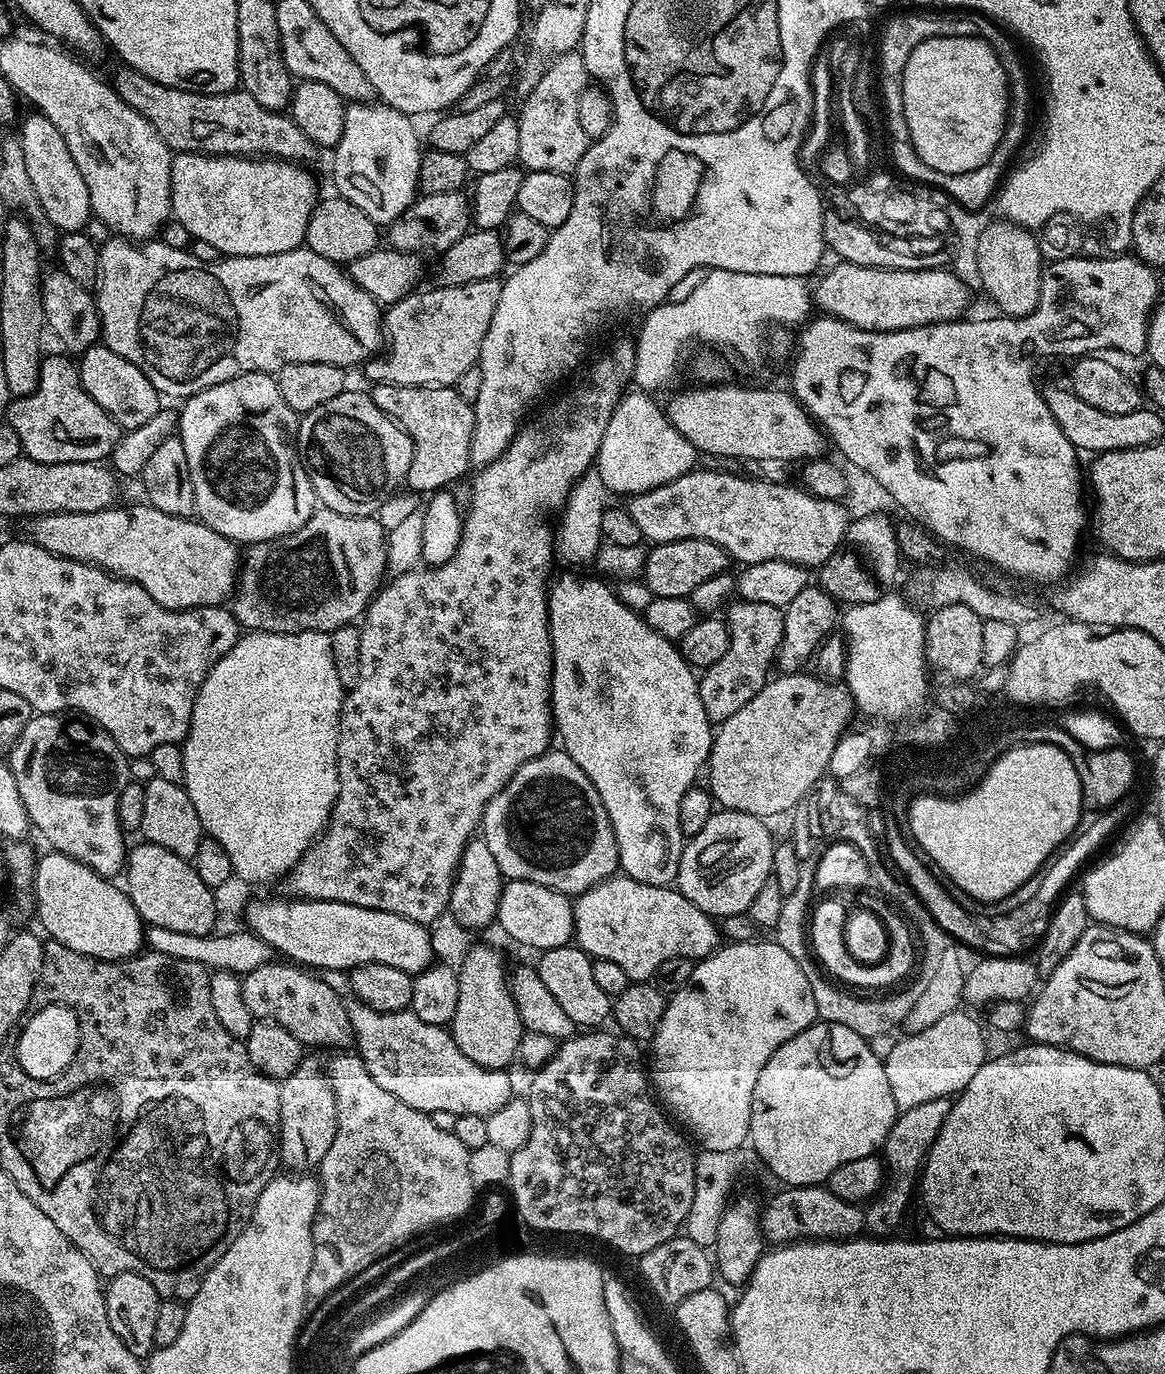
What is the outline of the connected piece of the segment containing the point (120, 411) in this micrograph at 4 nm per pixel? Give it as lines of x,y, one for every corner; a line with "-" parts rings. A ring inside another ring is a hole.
97,342
79,353
78,367
86,394
90,394
90,398
94,398
94,402
98,402
98,406
102,406
110,418
114,418
121,430
143,426
160,412
162,394
154,382
150,382
150,378
146,378
146,374
142,374
134,362
126,362
122,354
114,354
114,350
110,350
103,342

